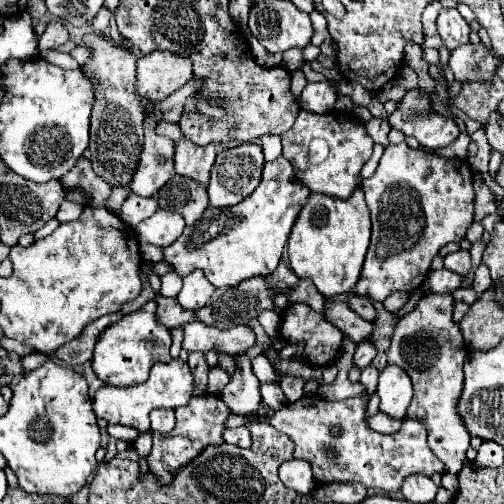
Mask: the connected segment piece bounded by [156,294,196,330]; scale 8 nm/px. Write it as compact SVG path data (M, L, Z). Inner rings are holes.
M156 296L158 302L158 322L164 322L170 330L188 322L194 322L194 312L184 310L176 298L164 298L164 296Z

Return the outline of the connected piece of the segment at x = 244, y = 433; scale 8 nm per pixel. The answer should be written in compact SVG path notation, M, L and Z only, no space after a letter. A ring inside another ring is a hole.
M248 426L224 430L224 442L236 444L236 446L240 446L240 448L248 448L250 442L252 442L252 440L250 440L250 430L248 430Z

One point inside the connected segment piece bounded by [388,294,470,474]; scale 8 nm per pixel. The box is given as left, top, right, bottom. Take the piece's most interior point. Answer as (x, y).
(427, 344)

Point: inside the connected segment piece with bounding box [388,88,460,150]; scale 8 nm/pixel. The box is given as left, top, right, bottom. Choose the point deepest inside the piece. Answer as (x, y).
(414, 115)

